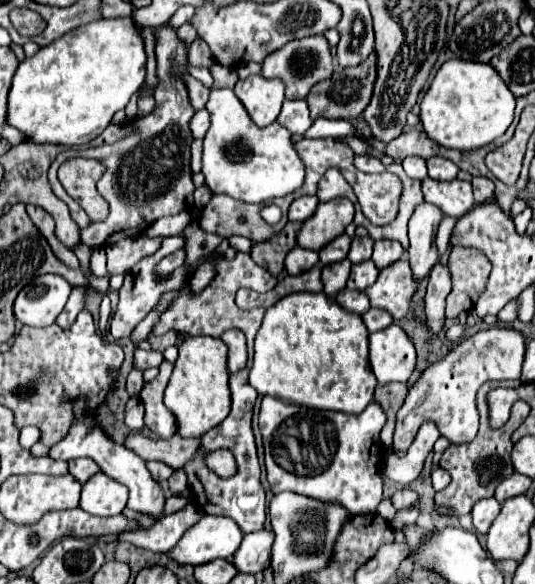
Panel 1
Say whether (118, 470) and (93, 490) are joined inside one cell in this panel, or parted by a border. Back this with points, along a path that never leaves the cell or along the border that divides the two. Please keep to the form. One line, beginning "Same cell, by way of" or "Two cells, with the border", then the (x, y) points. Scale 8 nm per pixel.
Two cells, with the border (100, 471), (128, 488), (128, 502), (126, 506)

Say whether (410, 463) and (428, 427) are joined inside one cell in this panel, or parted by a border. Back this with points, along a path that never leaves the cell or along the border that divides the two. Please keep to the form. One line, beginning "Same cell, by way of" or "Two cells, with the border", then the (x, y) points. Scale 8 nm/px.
Same cell, by way of (428, 446)

